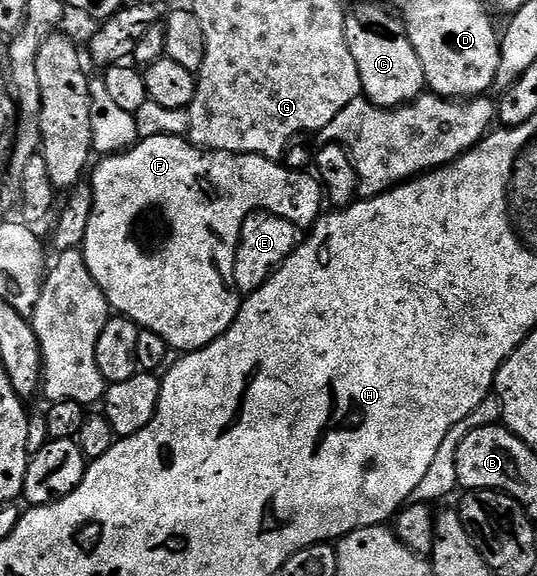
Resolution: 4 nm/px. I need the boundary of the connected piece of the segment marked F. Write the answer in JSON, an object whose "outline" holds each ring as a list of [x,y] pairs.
{"outline":[[[159,135],[139,139],[133,147],[121,154],[107,155],[98,161],[93,165],[92,175],[89,177],[91,180],[88,180],[88,187],[92,193],[90,202],[92,218],[88,218],[88,234],[80,249],[82,257],[86,260],[88,270],[92,270],[92,278],[96,278],[100,290],[104,290],[106,301],[117,315],[126,316],[132,322],[136,322],[139,329],[160,334],[160,338],[164,338],[166,344],[171,348],[178,348],[183,354],[208,346],[213,340],[220,338],[236,318],[240,295],[234,288],[233,260],[236,258],[242,223],[250,214],[259,209],[272,210],[274,214],[290,220],[297,229],[309,230],[324,212],[324,207],[322,208],[324,191],[317,175],[306,170],[290,171],[285,163],[269,160],[263,156],[241,156],[235,152],[207,152],[205,148],[194,147],[189,139],[181,135]]]}

